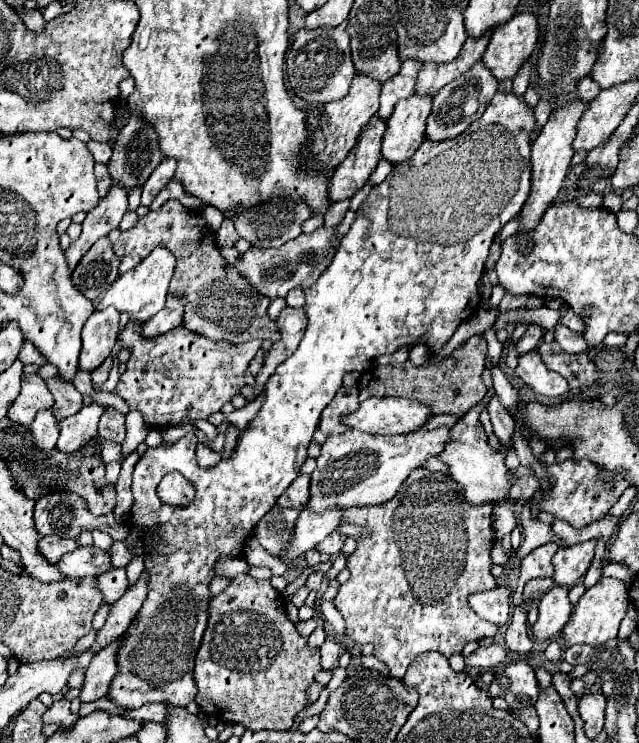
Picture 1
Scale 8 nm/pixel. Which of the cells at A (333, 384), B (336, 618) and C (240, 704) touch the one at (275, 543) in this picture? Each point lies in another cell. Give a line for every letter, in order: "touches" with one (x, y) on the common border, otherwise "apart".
A: touches (261, 519)
B: apart
C: apart

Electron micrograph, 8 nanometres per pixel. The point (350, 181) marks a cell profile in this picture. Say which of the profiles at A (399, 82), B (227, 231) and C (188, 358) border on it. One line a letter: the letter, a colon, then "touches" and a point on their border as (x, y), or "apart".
A: touches (380, 118)
B: apart
C: apart

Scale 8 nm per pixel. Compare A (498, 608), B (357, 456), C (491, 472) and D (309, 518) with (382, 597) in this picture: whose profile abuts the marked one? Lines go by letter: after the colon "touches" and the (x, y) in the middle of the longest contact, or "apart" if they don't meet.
A: touches (475, 612)
B: touches (388, 499)
C: touches (464, 493)
D: touches (343, 515)

